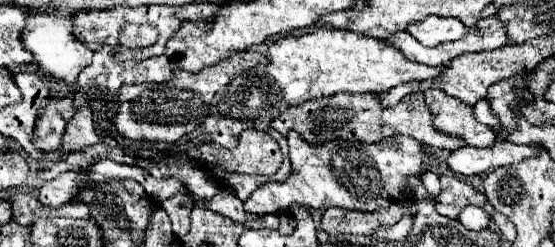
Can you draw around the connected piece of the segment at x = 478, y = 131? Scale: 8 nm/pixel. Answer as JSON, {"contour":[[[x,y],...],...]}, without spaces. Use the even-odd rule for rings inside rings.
{"contour":[[[426,90],[424,96],[430,112],[434,114],[434,130],[456,136],[468,146],[486,146],[496,138],[492,128],[474,120],[472,106],[462,104],[442,90]]]}

